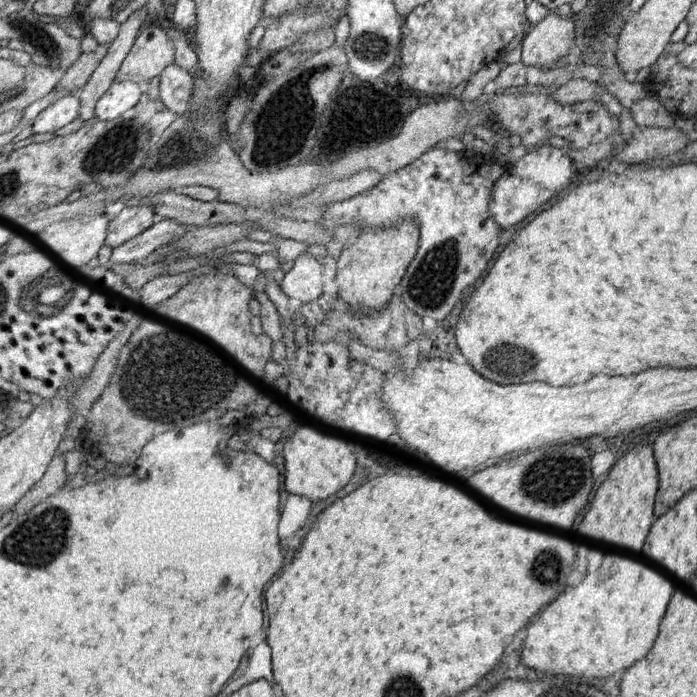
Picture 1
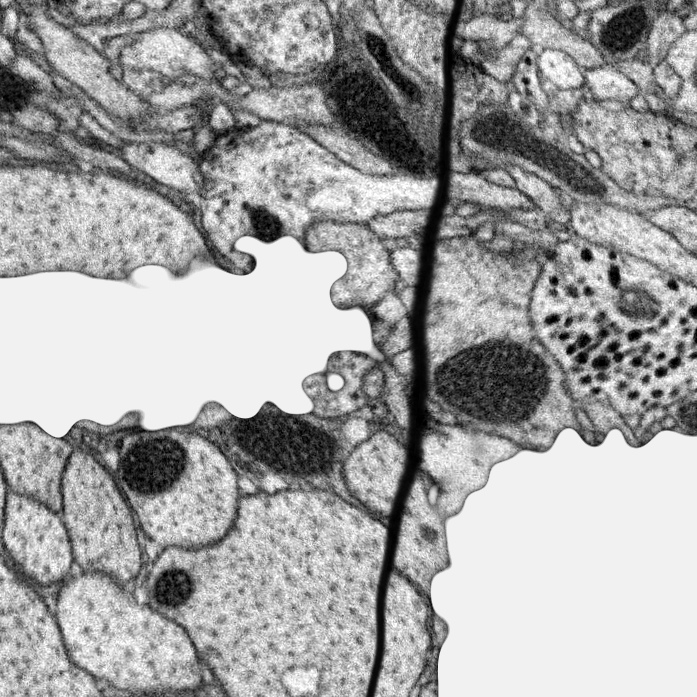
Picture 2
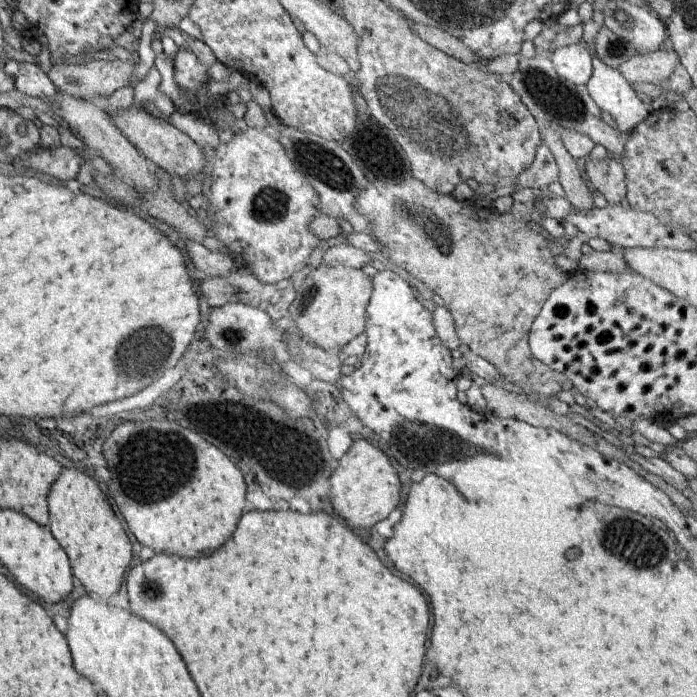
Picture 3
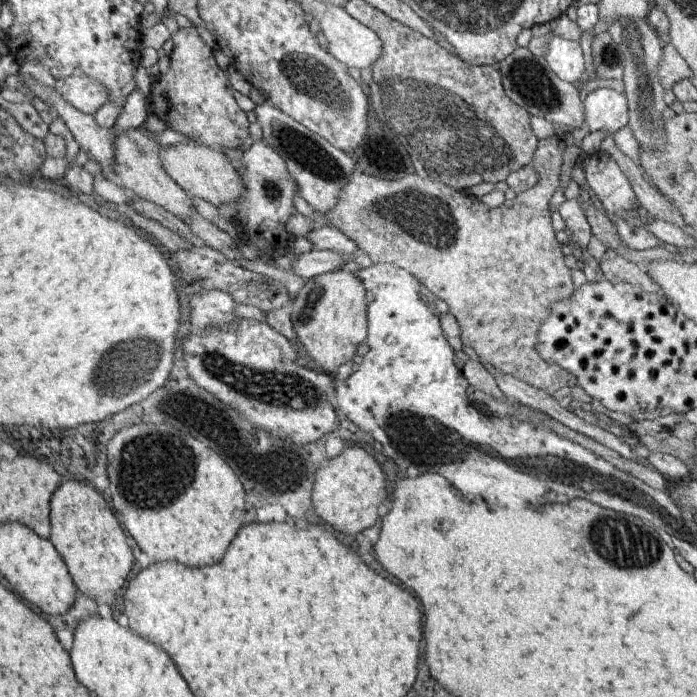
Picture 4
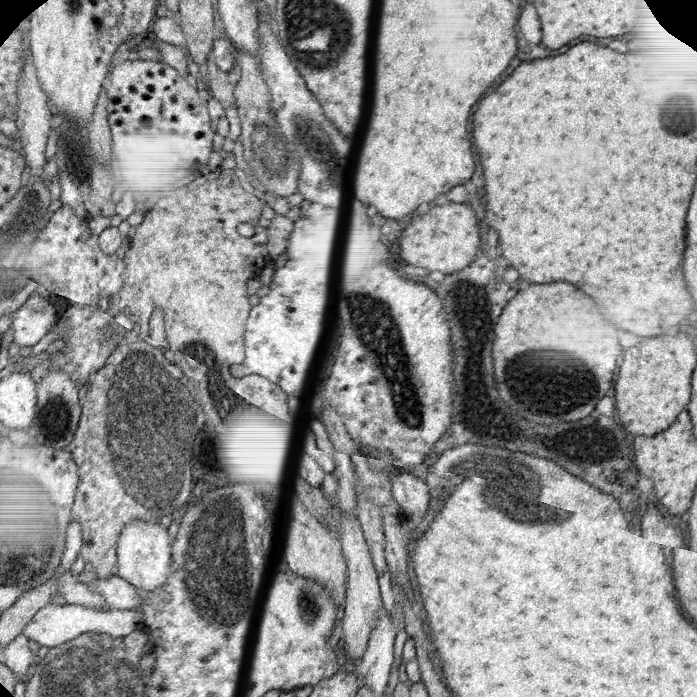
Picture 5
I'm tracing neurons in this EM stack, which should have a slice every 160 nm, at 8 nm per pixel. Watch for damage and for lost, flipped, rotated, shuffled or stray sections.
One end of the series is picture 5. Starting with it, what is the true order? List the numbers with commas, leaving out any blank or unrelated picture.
5, 4, 3, 2, 1

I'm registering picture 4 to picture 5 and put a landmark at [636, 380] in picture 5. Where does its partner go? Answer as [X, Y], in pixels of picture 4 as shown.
[102, 537]

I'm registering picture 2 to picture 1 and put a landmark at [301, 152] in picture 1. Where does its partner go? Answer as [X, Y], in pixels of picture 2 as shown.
[420, 139]

